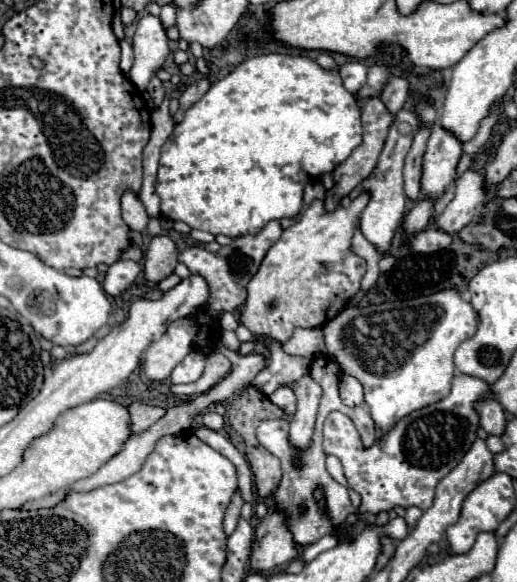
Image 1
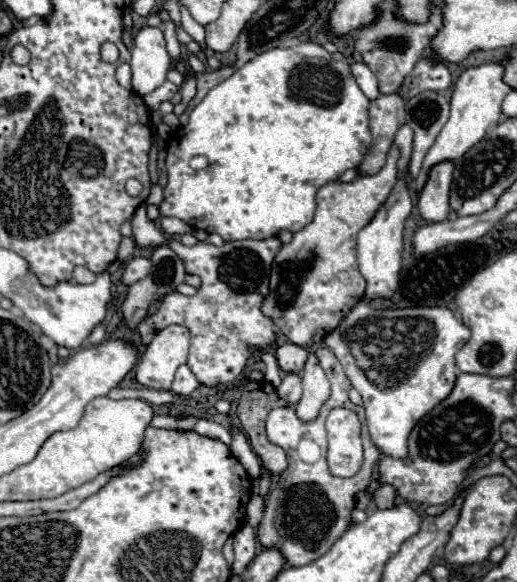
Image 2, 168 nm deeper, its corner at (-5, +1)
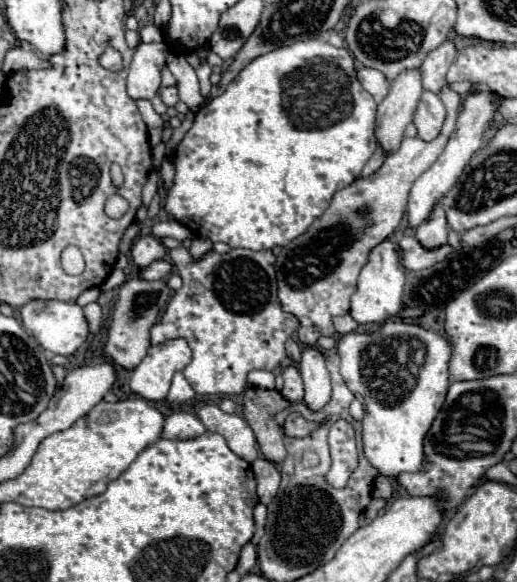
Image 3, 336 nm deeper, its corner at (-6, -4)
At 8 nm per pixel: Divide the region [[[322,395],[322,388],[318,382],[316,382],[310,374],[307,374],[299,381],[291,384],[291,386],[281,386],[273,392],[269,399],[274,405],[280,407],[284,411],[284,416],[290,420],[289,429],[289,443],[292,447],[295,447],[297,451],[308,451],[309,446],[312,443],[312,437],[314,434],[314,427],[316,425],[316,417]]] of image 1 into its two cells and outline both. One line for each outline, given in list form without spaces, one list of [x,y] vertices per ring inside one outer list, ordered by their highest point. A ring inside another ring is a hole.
[[[310,374],[291,384],[297,399],[297,410],[290,420],[289,443],[297,451],[308,451],[312,443],[322,388]]]
[[[281,386],[273,392],[269,399],[284,411],[285,417],[293,416],[297,410],[297,399],[290,386]]]

